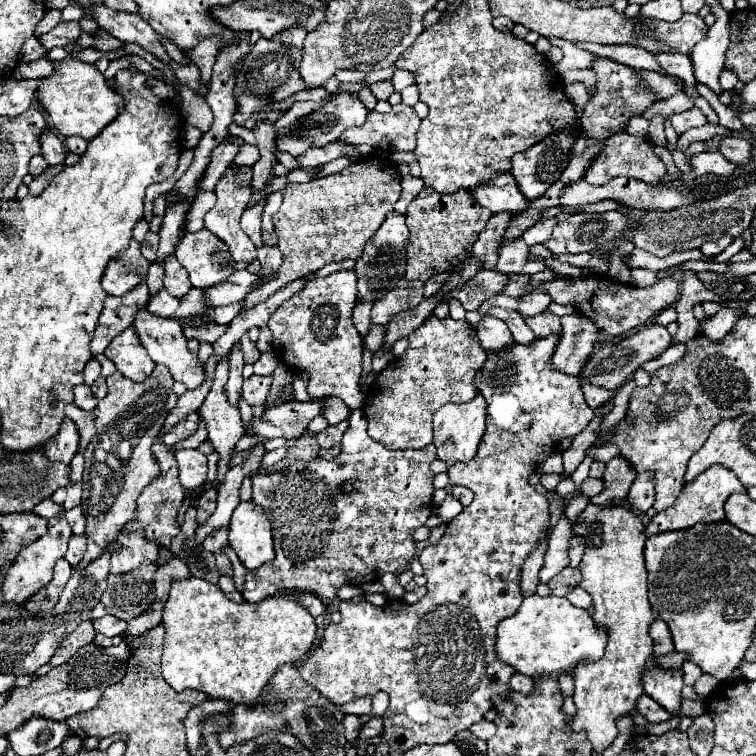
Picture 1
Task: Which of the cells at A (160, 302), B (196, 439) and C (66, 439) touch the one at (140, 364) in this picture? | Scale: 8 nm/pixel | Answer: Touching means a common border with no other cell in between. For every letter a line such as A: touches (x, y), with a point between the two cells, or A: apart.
A: apart
B: apart
C: apart

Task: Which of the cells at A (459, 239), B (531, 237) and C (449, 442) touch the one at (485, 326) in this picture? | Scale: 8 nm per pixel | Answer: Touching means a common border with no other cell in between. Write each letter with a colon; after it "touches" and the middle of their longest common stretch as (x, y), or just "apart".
A: apart
B: apart
C: apart

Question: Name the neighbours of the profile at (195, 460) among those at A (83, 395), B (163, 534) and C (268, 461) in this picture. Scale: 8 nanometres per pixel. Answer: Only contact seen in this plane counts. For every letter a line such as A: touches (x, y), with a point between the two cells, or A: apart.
A: apart
B: touches (177, 473)
C: apart

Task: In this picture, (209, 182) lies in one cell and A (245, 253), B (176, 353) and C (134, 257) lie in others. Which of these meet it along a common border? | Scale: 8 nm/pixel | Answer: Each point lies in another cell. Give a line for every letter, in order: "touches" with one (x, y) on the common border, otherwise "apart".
A: touches (219, 178)
B: apart
C: apart

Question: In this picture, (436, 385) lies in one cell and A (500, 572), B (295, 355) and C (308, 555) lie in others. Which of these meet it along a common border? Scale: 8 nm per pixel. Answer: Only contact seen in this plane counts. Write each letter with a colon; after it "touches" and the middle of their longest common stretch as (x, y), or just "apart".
A: touches (478, 372)
B: touches (364, 400)
C: touches (382, 444)

